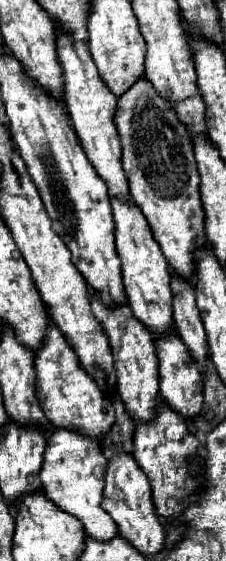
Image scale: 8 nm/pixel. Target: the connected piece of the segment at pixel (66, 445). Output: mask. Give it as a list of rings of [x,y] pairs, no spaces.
[[[54,429],[54,433],[48,437],[44,467],[40,471],[46,497],[62,511],[78,517],[84,525],[84,531],[92,535],[92,539],[100,541],[108,541],[118,535],[118,527],[112,517],[104,509],[100,509],[100,499],[104,491],[104,463],[108,463],[108,459],[102,455],[102,449],[94,439],[84,437],[78,431]]]

